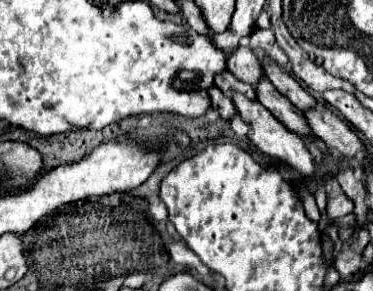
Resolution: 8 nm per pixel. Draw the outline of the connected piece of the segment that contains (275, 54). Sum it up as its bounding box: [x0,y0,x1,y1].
[251,30,289,66]

